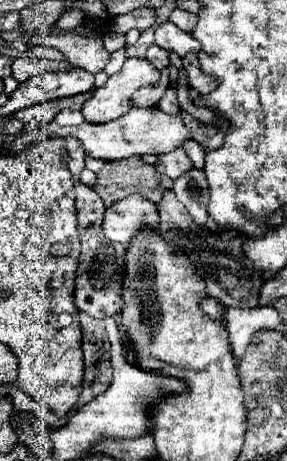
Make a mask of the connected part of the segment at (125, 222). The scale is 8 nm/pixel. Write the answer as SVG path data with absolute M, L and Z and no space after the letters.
M133 194L131 198L123 198L103 212L103 232L111 242L127 244L135 234L143 228L157 230L159 216L153 202Z

